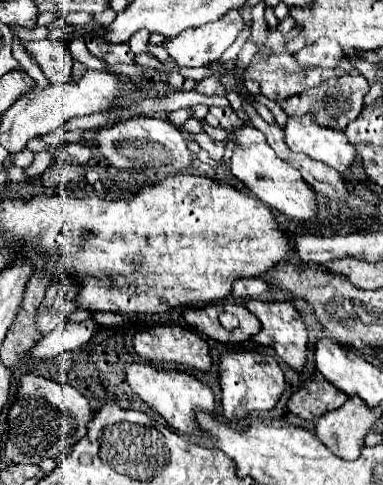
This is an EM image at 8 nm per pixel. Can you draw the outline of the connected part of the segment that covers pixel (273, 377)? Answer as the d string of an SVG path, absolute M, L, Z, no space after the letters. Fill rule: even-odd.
M228 352L220 358L220 388L222 410L230 422L240 422L252 412L272 410L284 392L284 374L278 362L268 354L256 352Z

